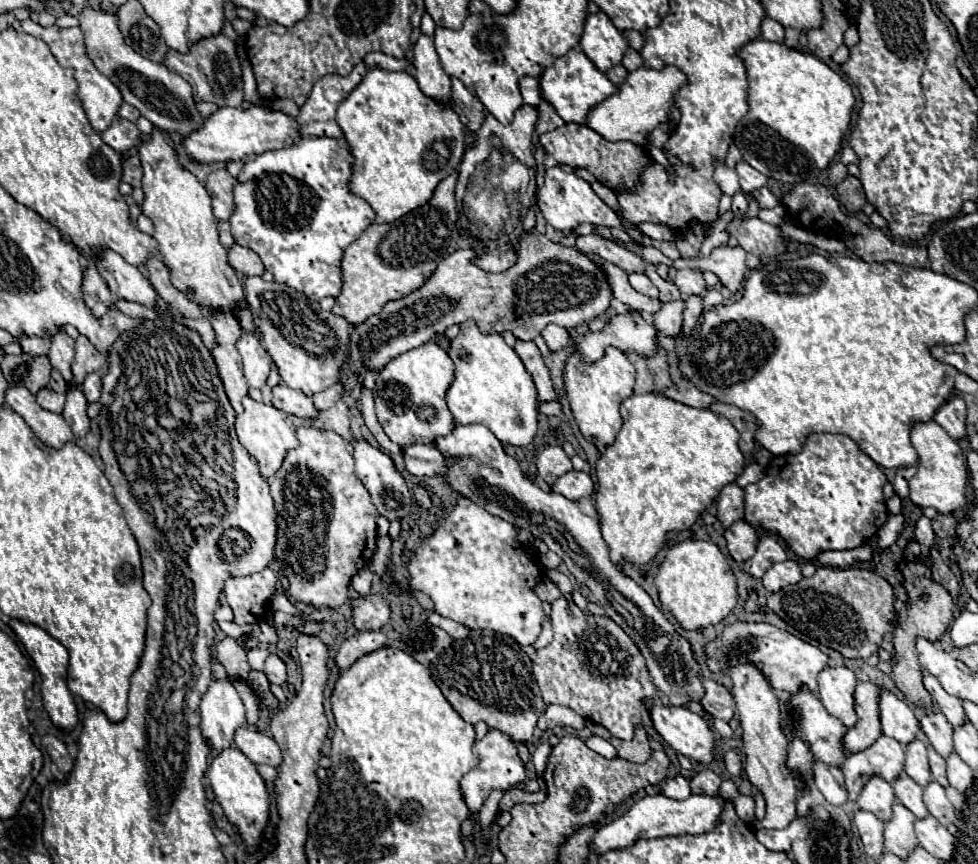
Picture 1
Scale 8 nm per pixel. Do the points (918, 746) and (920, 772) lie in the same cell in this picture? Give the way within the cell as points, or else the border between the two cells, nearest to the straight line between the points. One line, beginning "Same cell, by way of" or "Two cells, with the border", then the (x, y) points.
Same cell, by way of (914, 756)

